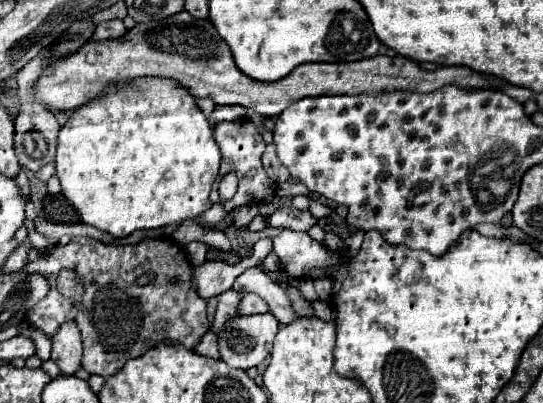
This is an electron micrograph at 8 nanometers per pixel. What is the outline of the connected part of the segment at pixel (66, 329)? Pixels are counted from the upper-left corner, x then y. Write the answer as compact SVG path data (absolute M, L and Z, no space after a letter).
M66 322L52 338L52 360L60 366L64 376L74 376L82 360L80 332L74 322Z

